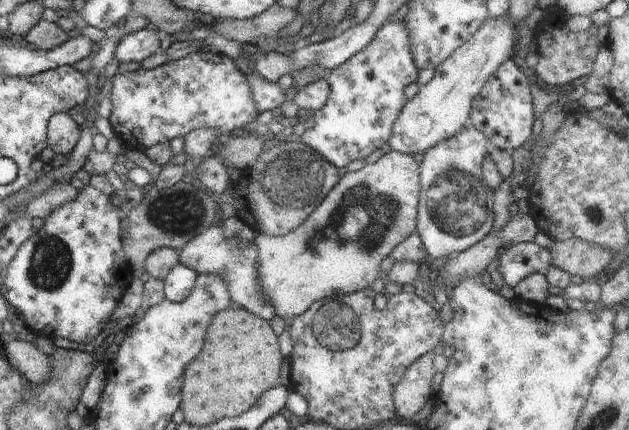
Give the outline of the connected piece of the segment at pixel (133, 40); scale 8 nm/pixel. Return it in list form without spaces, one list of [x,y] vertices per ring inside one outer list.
[[[146,27],[143,30],[124,36],[117,46],[114,58],[117,63],[138,62],[153,54],[163,52],[166,42],[160,36],[160,32],[154,27]]]

